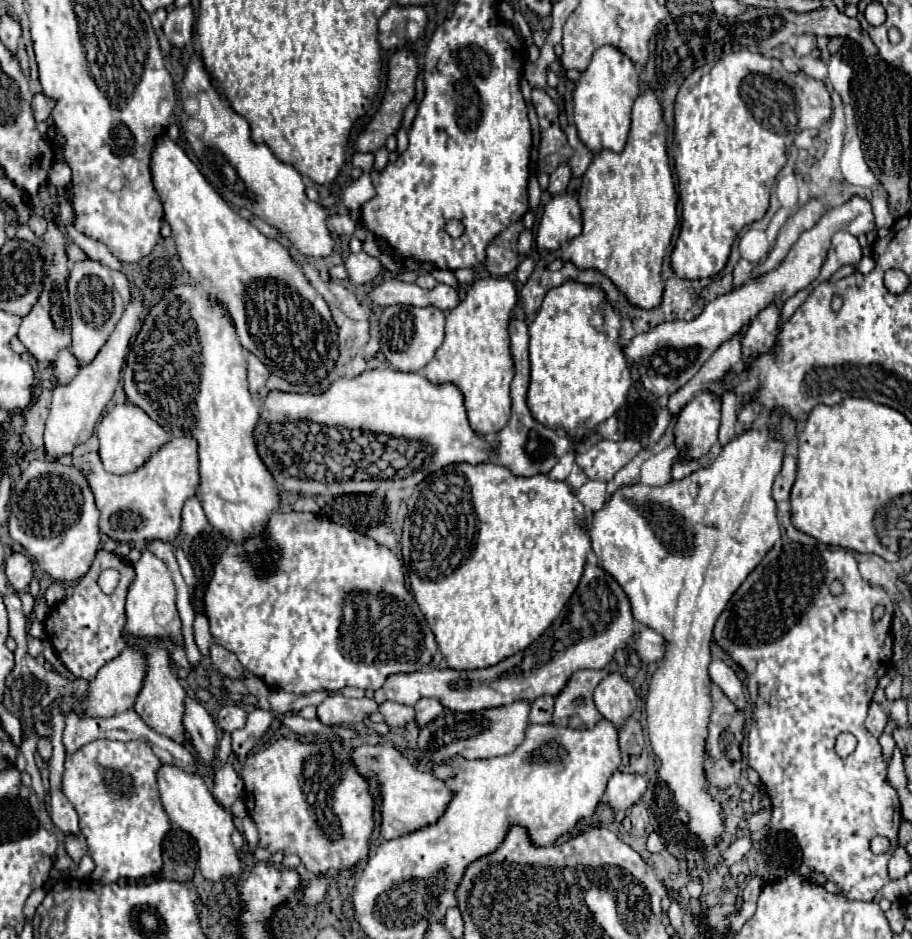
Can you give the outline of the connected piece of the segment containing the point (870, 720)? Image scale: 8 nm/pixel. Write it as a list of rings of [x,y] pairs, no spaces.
[[[871,703],[871,707],[869,707],[869,717],[867,717],[867,721],[865,721],[867,731],[869,731],[871,735],[875,735],[875,737],[881,737],[885,725],[887,725],[887,713],[881,709],[881,705]]]

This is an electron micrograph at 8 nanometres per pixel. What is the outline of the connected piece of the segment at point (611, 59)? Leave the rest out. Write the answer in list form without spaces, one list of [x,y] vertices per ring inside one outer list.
[[[613,45],[599,47],[591,57],[589,67],[581,73],[573,93],[573,121],[581,141],[585,141],[593,153],[599,153],[601,149],[619,153],[625,147],[631,129],[631,107],[637,95],[639,73],[635,63]]]

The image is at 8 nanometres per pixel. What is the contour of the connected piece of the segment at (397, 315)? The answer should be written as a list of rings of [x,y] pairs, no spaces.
[[[433,305],[385,307],[381,317],[381,353],[399,371],[419,371],[433,359],[435,351],[443,343],[443,327],[445,327],[445,315],[441,309]]]

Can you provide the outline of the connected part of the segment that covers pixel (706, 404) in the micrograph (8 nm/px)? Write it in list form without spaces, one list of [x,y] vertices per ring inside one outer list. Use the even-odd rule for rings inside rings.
[[[709,389],[695,395],[677,417],[675,445],[679,449],[679,459],[687,461],[705,455],[717,441],[719,423],[721,423],[719,397]]]

